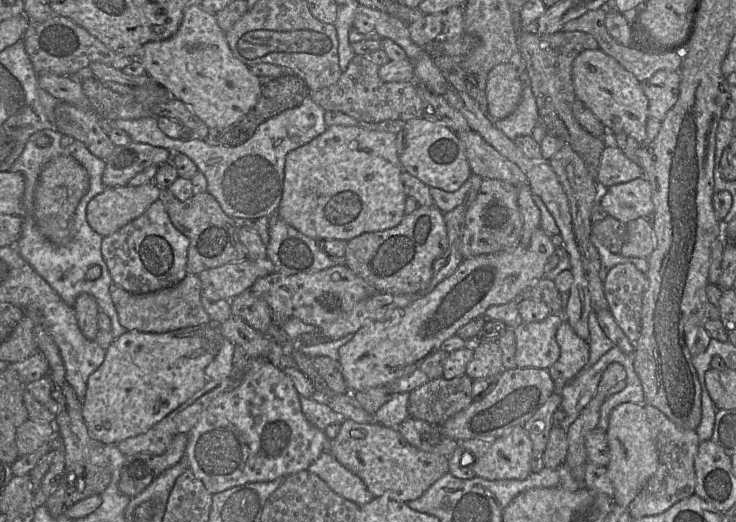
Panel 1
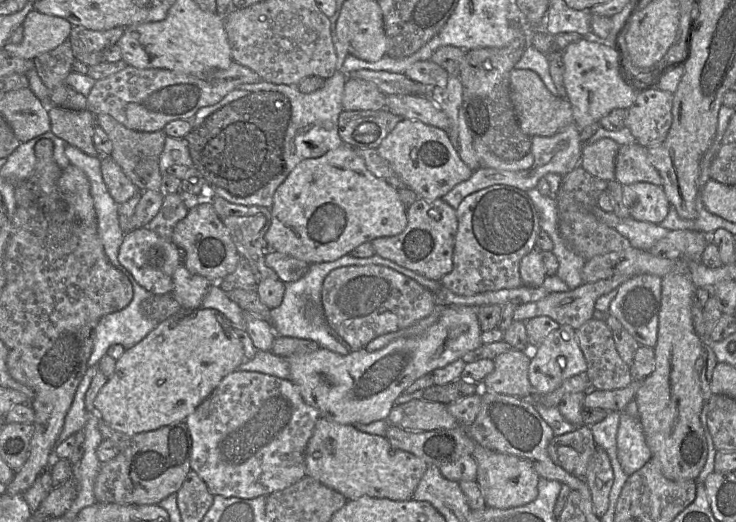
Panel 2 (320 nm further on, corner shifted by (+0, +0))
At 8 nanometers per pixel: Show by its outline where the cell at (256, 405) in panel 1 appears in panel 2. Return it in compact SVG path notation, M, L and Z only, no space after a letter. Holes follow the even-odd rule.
M236 370L225 376L213 392L184 420L192 439L190 468L206 483L212 495L242 499L268 496L273 492L283 490L293 485L306 476L305 450L319 418L320 414L318 410L304 401L297 386L289 379L282 379L255 371Z

